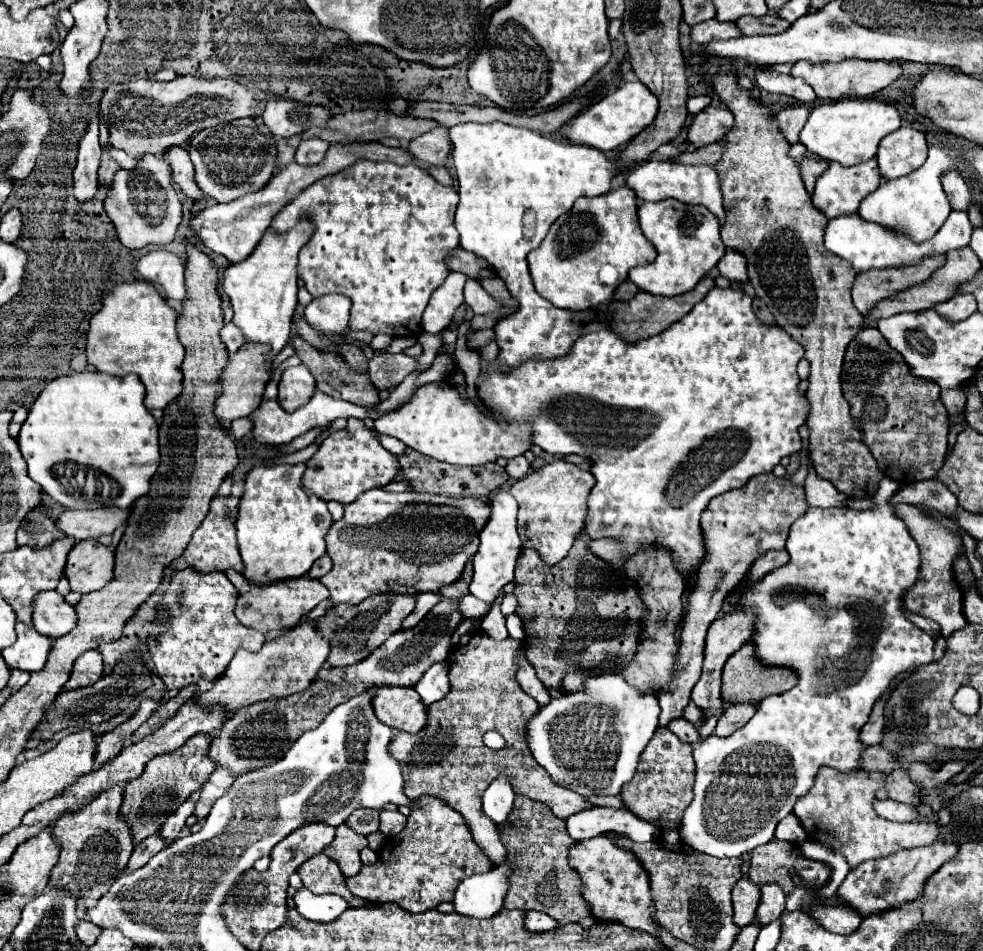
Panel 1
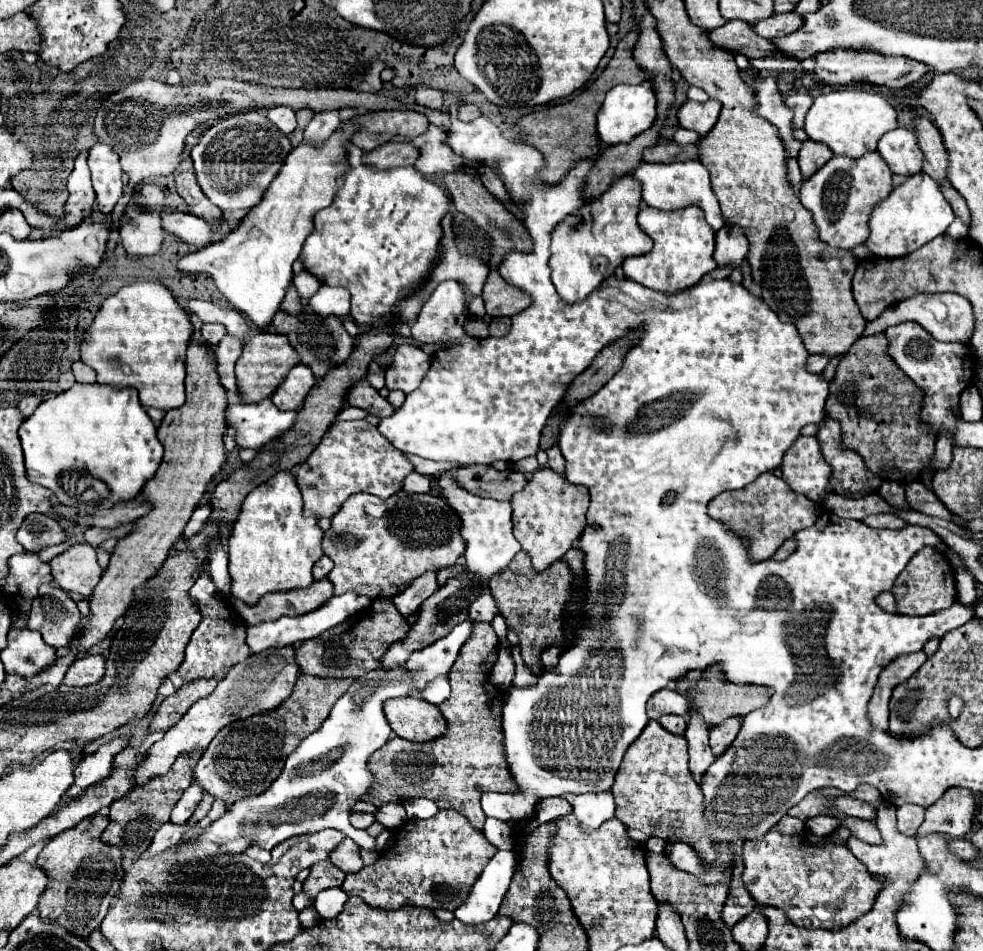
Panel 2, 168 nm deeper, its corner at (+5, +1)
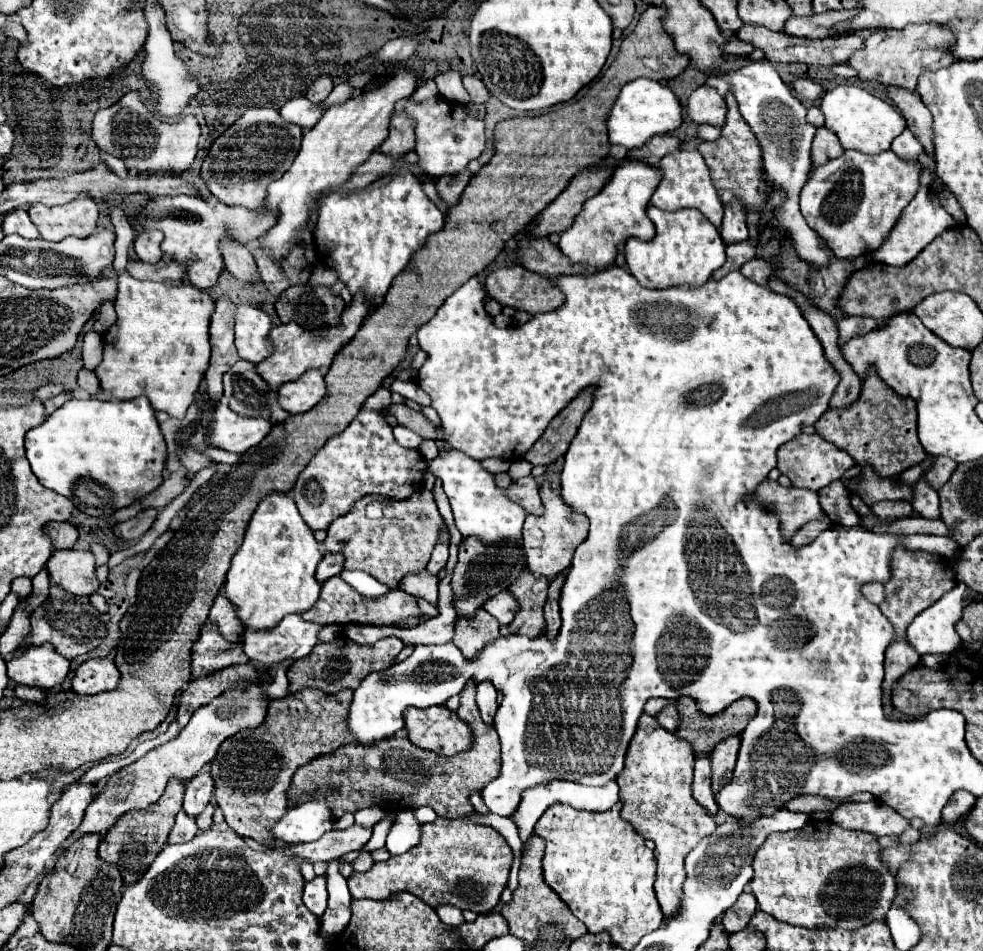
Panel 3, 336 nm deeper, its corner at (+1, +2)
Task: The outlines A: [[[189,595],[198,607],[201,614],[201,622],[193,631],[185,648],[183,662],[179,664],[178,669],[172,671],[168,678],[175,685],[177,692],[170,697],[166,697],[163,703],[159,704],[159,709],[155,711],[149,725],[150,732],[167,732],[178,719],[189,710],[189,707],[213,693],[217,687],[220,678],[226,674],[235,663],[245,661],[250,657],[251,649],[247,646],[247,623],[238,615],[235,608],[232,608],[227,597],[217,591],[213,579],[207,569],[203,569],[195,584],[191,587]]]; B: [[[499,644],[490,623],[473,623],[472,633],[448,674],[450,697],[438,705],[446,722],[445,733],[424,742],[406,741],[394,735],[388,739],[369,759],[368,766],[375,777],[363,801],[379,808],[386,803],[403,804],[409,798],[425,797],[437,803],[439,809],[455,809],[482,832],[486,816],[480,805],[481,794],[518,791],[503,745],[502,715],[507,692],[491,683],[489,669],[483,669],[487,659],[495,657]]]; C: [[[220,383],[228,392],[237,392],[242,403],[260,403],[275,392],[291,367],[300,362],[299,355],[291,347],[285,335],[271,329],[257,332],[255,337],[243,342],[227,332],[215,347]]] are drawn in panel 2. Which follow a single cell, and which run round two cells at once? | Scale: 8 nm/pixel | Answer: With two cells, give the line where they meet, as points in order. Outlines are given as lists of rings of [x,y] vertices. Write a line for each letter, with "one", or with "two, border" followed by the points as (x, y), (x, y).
A: two, border (220, 677), (218, 675), (210, 678), (198, 678), (181, 685), (177, 689)
B: one
C: two, border (244, 343), (233, 367), (237, 392)

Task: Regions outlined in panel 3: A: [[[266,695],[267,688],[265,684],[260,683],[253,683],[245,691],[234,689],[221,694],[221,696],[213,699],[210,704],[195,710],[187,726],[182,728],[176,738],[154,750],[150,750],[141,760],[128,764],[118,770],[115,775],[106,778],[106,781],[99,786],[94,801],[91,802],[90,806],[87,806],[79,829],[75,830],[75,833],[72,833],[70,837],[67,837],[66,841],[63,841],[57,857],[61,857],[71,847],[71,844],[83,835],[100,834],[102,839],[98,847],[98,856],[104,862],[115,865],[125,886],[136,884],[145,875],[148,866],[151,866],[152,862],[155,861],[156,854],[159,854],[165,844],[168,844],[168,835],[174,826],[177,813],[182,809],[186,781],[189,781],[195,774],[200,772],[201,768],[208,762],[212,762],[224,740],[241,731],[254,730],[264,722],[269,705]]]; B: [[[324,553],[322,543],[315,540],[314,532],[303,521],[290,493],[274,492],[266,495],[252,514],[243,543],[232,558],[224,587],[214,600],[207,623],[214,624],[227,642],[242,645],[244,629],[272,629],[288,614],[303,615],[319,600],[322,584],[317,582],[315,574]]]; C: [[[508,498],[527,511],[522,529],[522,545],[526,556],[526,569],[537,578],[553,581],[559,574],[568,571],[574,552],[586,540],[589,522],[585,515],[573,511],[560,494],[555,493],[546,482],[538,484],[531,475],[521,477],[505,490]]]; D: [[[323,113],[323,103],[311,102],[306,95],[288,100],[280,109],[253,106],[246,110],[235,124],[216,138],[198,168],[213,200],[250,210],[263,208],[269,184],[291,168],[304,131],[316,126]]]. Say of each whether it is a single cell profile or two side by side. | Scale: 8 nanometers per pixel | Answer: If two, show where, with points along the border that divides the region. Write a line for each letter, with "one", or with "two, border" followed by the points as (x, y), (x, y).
A: two, border (185, 781), (172, 778), (155, 801), (142, 809), (128, 811), (102, 835)
B: two, border (221, 591), (235, 610), (244, 628)
C: two, border (540, 485), (539, 495), (543, 512), (538, 515), (528, 514)
D: two, border (278, 109), (277, 111), (284, 119), (301, 126), (304, 130)

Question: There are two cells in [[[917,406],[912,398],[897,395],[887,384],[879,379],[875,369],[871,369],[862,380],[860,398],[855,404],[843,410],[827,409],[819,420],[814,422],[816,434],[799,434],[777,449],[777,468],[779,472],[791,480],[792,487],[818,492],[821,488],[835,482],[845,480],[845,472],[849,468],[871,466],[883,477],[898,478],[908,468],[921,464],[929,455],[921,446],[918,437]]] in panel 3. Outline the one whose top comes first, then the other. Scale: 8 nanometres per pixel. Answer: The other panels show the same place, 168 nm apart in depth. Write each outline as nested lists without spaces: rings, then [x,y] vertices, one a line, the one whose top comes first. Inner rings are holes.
[[[871,369],[862,380],[860,398],[843,410],[827,409],[814,422],[816,434],[855,460],[857,468],[871,466],[883,477],[898,478],[908,468],[921,464],[929,455],[918,437],[917,406],[912,398],[897,395]]]
[[[799,434],[777,449],[777,466],[779,472],[791,480],[792,487],[803,488],[818,492],[821,488],[835,482],[836,480],[845,480],[845,472],[849,468],[857,468],[855,460],[844,452],[839,450],[831,442],[827,442],[819,434]]]

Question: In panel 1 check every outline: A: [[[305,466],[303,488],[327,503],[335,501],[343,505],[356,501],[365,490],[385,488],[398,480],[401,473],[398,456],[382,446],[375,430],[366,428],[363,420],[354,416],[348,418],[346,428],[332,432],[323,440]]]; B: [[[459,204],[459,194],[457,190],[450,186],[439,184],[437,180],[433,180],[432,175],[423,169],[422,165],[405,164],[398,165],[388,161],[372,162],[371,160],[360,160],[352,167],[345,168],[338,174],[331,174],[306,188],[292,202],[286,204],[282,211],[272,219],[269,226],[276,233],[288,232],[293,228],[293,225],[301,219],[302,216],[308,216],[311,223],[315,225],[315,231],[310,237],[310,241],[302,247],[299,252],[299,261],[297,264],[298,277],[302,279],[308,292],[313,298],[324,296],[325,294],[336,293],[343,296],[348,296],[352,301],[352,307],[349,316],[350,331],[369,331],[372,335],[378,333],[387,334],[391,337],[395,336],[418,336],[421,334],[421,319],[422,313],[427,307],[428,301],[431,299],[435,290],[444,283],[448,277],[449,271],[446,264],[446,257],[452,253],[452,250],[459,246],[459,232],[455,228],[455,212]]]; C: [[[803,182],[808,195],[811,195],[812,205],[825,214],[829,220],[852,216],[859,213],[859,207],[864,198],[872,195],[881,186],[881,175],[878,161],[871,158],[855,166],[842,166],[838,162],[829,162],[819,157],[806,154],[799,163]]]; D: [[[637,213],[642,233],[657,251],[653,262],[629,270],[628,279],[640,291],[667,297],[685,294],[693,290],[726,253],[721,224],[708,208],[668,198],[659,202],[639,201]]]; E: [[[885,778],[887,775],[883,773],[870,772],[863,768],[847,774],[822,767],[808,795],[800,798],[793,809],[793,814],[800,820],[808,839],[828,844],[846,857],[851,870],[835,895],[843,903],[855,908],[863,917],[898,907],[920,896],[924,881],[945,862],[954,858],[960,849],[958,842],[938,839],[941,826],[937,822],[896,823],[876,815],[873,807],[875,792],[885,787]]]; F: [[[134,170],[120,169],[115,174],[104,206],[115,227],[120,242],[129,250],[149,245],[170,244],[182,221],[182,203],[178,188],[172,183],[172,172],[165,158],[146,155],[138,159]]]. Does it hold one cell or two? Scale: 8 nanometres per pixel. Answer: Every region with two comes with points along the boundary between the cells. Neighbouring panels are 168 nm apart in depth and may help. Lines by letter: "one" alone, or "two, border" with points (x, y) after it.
A: one
B: one
C: two, border (831, 163), (815, 180), (811, 195)
D: one
E: two, border (937, 839), (927, 845), (901, 848), (890, 855), (868, 859), (851, 868)
F: one

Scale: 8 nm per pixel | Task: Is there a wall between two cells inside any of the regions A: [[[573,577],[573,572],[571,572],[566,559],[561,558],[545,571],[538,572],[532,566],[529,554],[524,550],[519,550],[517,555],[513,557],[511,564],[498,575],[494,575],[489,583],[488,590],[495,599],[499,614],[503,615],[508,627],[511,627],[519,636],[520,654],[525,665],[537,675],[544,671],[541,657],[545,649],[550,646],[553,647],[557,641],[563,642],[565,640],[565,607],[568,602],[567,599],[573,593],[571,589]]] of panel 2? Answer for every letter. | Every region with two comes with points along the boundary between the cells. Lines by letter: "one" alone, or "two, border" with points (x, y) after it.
A: one

